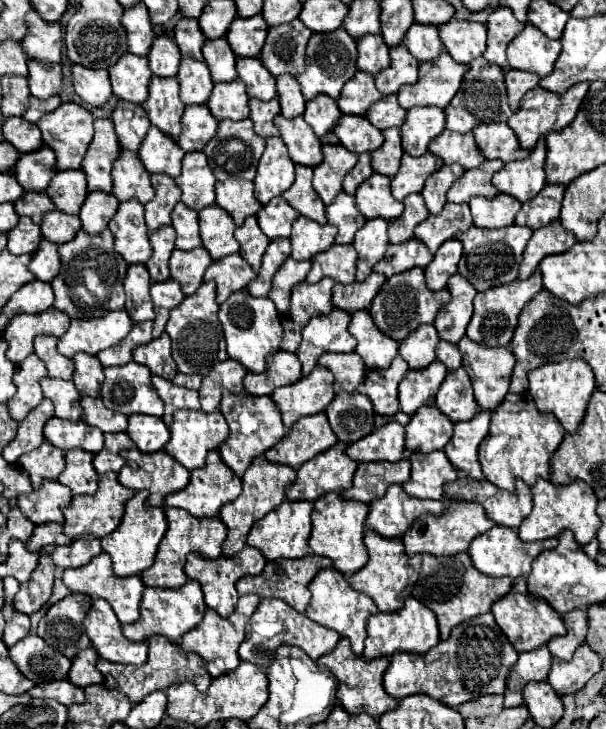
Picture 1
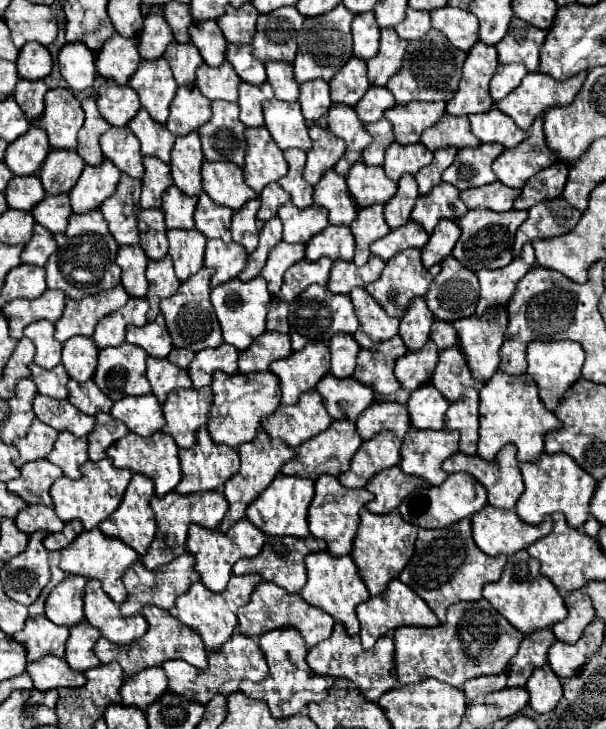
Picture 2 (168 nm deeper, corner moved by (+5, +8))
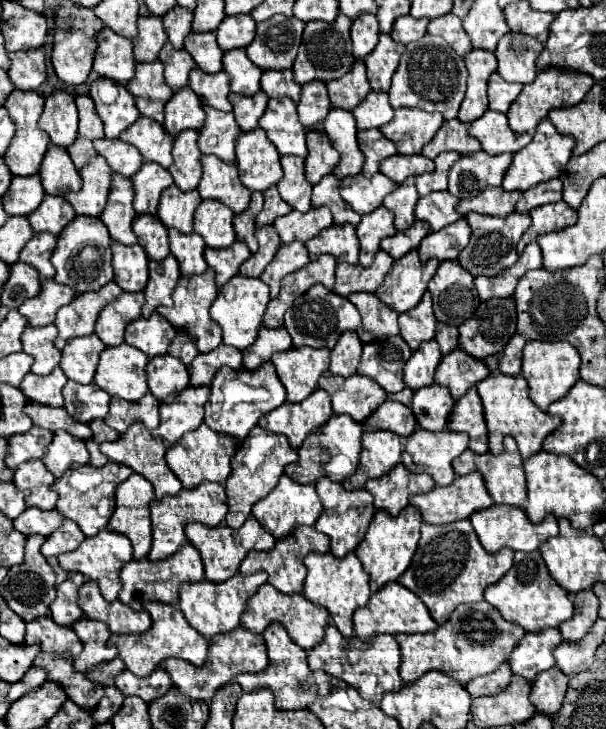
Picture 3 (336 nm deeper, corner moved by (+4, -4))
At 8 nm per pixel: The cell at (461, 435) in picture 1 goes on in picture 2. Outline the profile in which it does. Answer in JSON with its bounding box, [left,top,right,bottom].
[445,388,479,454]

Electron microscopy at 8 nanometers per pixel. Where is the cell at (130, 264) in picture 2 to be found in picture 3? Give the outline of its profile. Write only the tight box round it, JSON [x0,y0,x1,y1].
[112,242,148,292]

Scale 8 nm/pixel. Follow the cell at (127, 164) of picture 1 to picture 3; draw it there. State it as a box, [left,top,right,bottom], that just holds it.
[94,138,144,178]

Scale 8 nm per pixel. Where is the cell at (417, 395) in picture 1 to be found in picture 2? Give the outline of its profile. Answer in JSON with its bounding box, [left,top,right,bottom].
[395,340,437,390]

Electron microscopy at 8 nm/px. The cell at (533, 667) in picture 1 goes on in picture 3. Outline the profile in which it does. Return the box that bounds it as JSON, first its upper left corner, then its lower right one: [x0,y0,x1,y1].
[510,628,562,682]

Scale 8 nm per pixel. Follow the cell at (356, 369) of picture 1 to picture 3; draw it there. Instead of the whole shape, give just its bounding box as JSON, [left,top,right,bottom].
[330,332,362,378]

